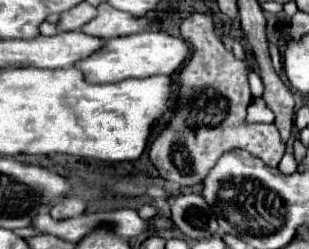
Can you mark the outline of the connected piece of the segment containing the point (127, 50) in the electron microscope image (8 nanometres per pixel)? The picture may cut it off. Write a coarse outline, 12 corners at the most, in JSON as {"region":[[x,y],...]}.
{"region":[[166,32],[108,40],[78,62],[88,82],[174,74],[190,46]]}

